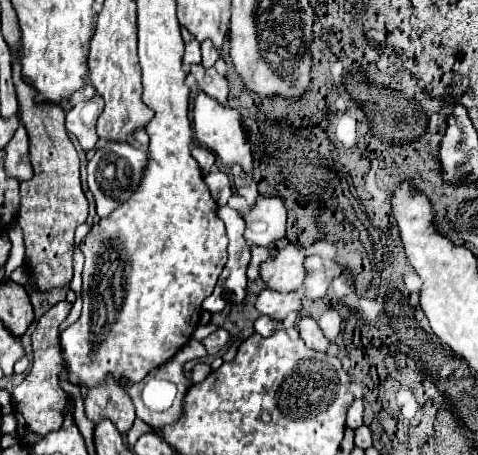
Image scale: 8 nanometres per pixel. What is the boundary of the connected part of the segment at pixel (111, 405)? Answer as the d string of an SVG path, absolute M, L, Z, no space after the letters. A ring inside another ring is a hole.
M104 383L104 387L88 389L84 407L86 407L86 417L92 423L100 423L102 419L108 419L116 425L116 429L122 435L128 433L128 429L136 419L132 401L118 383Z

